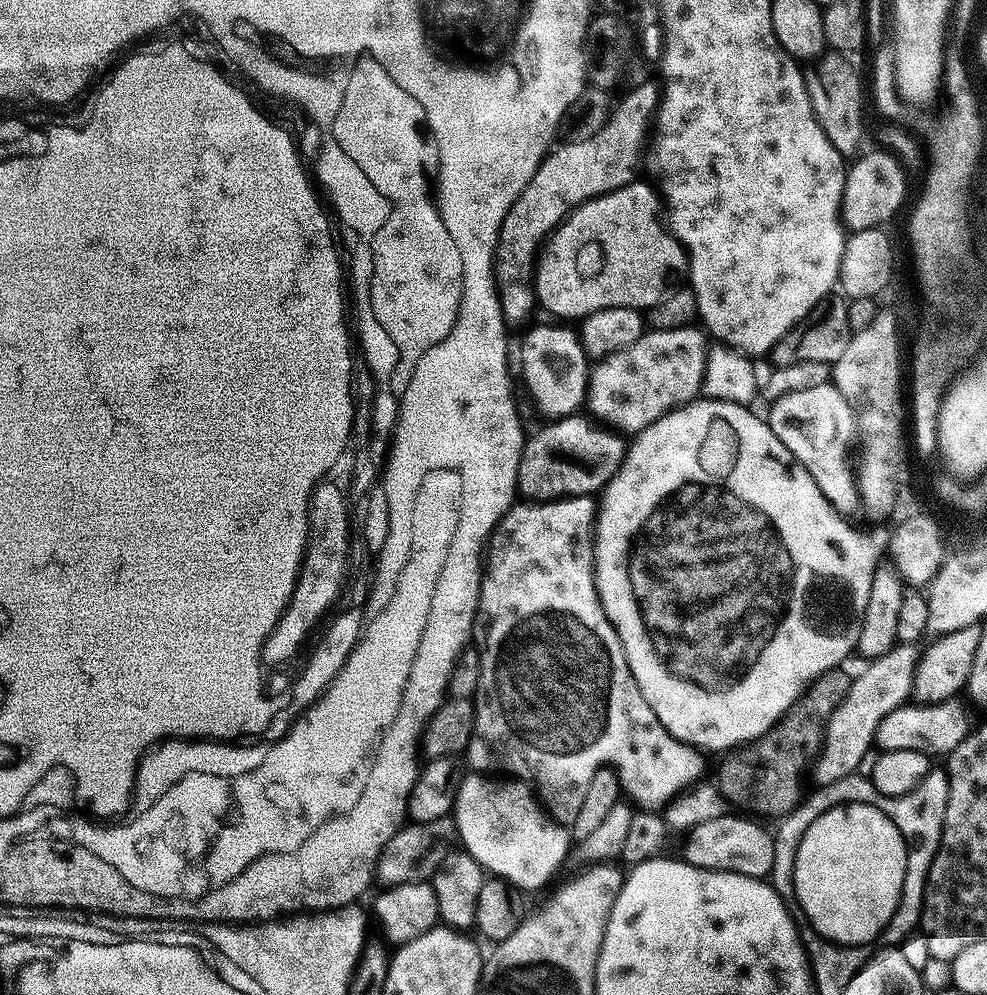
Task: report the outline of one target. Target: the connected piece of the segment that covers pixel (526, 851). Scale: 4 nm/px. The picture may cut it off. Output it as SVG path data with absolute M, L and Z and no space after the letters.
M468 774L468 777L459 781L456 789L456 807L454 809L454 819L456 822L456 830L458 833L459 843L462 842L463 851L469 854L480 863L493 877L508 881L509 884L517 889L525 890L524 888L540 888L552 876L552 867L555 864L560 864L564 860L564 839L567 841L570 836L569 829L563 824L556 823L547 811L542 807L532 785L524 783L522 780L515 778L493 778L488 774Z

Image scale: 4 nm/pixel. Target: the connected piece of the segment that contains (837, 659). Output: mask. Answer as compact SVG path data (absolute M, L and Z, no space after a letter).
M697 398L688 404L682 404L679 408L674 408L667 412L662 418L658 418L653 424L648 424L641 432L635 433L633 444L627 445L624 453L624 460L620 463L620 468L610 478L610 482L605 484L598 496L598 507L596 509L596 522L594 525L594 571L596 573L596 589L600 595L602 606L606 610L606 614L610 618L610 622L614 626L614 630L618 634L618 638L622 642L622 650L626 654L626 662L630 666L630 674L634 678L634 682L638 682L638 690L642 690L642 698L646 698L646 702L650 706L650 710L654 710L654 714L662 722L662 726L666 726L666 730L674 737L681 740L684 744L690 744L695 748L707 750L709 753L716 752L719 748L723 750L732 750L737 746L743 746L750 740L756 740L766 730L770 730L777 724L784 711L799 698L800 693L812 683L813 680L819 678L823 672L829 672L832 668L843 665L844 659L848 655L853 655L856 643L858 642L858 634L862 626L862 618L866 610L866 602L870 598L870 590L872 589L872 579L876 573L876 569L882 560L882 552L876 549L876 544L864 532L859 532L856 528L851 528L847 524L845 517L837 512L836 508L824 497L822 490L818 490L818 486L814 482L814 478L810 478L810 474L798 461L790 454L790 450L786 450L786 446L782 446L782 442L778 442L778 438L774 434L774 430L770 430L767 419L758 417L752 413L751 407L743 404L735 404L734 402L726 402L725 400L710 400L707 398Z

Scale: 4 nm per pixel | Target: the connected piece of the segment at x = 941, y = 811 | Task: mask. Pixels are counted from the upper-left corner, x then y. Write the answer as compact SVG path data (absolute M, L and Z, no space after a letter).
M929 770L926 778L912 792L905 796L883 796L871 779L860 777L860 774L853 774L842 778L833 784L826 784L815 789L817 792L812 797L797 804L796 809L788 813L779 821L780 829L775 829L774 839L774 866L770 873L771 883L774 885L781 900L787 896L792 896L792 856L796 856L796 840L800 840L801 833L812 820L828 805L836 804L842 800L867 800L875 805L880 805L884 811L888 812L896 820L896 824L903 828L905 835L912 837L915 846L912 847L912 856L909 861L908 880L904 880L904 908L891 909L888 917L888 941L893 946L900 946L905 939L913 934L914 929L920 923L920 913L924 907L924 883L928 877L928 871L932 865L932 859L936 856L936 851L940 845L940 835L942 834L942 822L946 814L946 798L948 797L948 773L947 771Z

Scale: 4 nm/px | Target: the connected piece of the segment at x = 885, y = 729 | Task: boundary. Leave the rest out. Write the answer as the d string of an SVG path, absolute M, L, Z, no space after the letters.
M959 699L944 700L940 704L917 704L905 702L900 707L890 710L882 722L878 722L875 747L880 752L890 750L918 750L924 752L929 758L943 757L952 752L958 742L968 736L968 712L959 704Z

